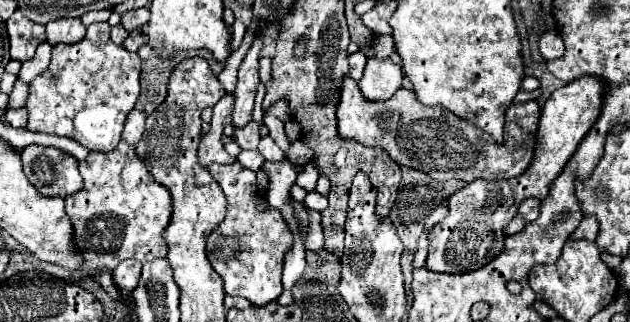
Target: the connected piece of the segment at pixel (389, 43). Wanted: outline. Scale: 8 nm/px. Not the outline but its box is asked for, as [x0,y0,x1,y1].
[360,34,396,58]

